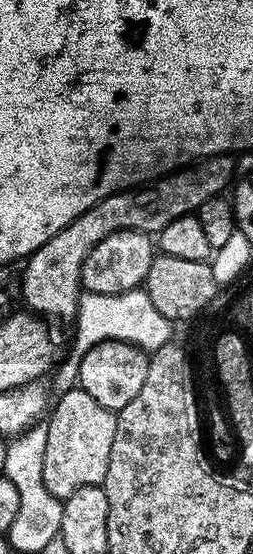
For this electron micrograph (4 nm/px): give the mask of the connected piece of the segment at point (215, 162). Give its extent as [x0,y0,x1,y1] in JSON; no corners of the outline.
[21,155,234,313]

